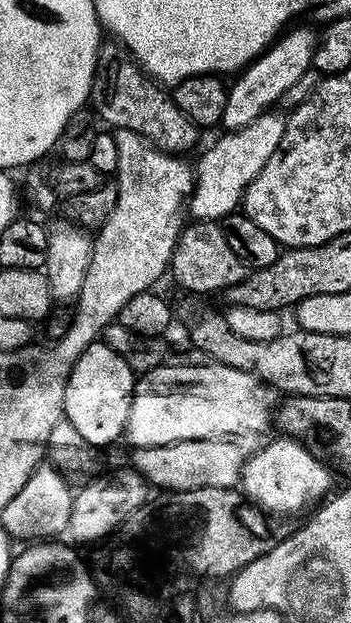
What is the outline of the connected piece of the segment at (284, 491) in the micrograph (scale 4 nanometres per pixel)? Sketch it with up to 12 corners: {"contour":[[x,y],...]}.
{"contour":[[278,437],[241,464],[242,494],[294,515],[330,487],[299,440]]}

